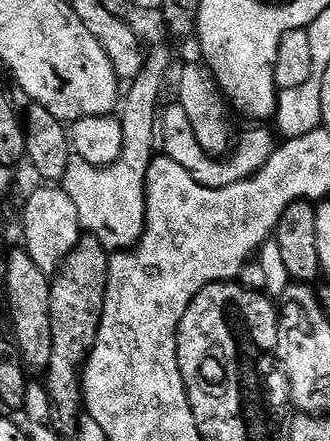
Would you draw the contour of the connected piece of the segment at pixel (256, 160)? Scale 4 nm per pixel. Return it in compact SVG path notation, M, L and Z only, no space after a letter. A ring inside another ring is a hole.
M173 102L171 106L164 109L161 116L161 144L165 146L164 153L166 157L177 161L186 171L189 171L193 176L193 180L197 184L201 184L207 188L223 188L228 187L229 184L240 182L243 179L251 178L257 171L261 169L268 162L272 152L275 151L276 143L273 140L272 134L265 128L253 128L242 134L241 138L236 139L232 153L220 160L214 155L207 154L200 144L197 142L197 136L193 133L193 126L189 123L185 108L181 108L179 103Z

